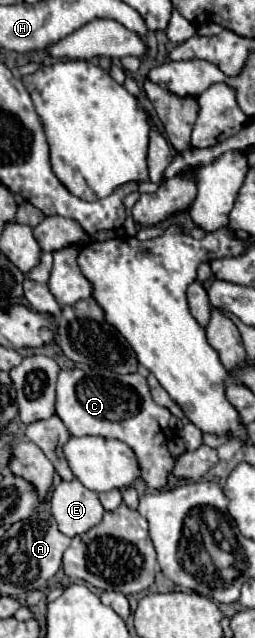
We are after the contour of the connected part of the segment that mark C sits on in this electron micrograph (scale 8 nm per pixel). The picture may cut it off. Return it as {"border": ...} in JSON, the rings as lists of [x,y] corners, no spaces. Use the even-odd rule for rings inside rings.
{"border":[[[63,369],[57,379],[57,415],[75,437],[99,435],[127,443],[139,463],[141,479],[149,489],[163,489],[175,467],[175,459],[167,449],[167,429],[171,413],[159,407],[149,393],[145,375],[117,375],[105,371],[105,377],[83,369]]]}

